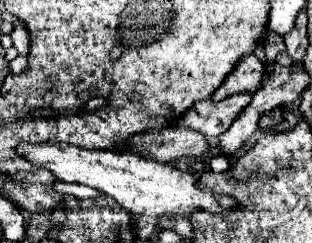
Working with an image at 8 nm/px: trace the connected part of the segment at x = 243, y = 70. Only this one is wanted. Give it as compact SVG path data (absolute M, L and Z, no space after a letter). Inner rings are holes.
M246 56L238 62L238 66L232 70L230 78L224 80L224 84L214 92L212 100L220 102L226 96L234 94L254 94L262 86L262 76L264 76L264 64L256 56Z

